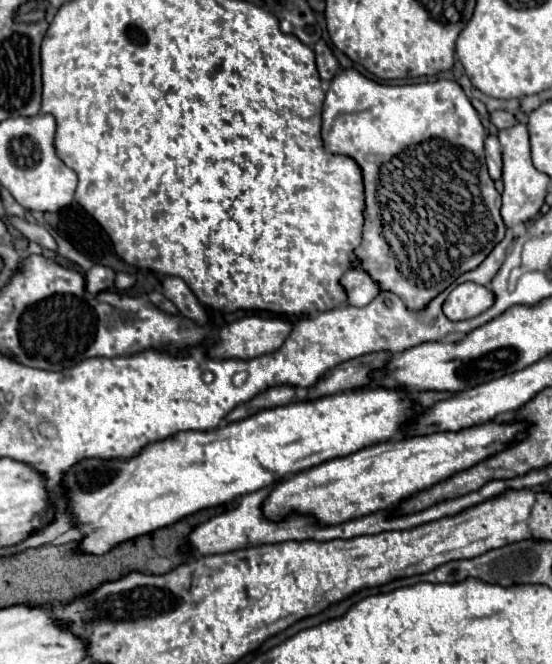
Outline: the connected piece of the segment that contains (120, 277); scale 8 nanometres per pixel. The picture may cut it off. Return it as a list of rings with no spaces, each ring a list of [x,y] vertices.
[[[118,272],[115,278],[115,288],[118,291],[126,291],[135,284],[135,277],[128,273]]]

